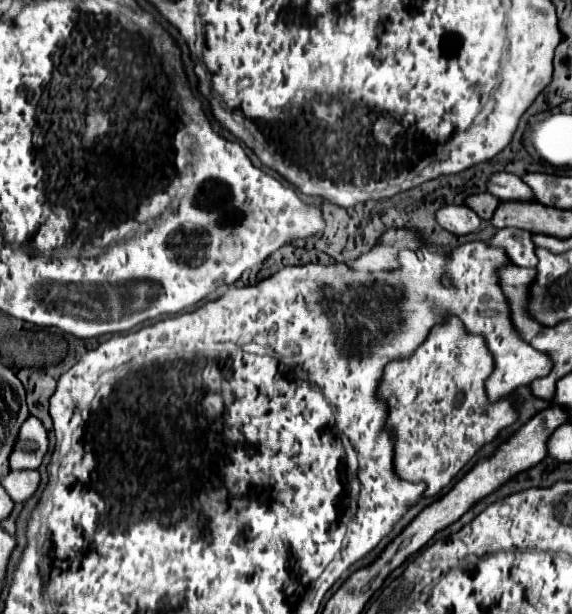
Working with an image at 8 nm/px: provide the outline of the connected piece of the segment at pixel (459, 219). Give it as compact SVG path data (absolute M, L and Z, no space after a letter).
M453 204L435 210L435 220L441 228L445 228L447 232L453 232L453 234L469 234L481 226L479 216L471 208L453 206Z

